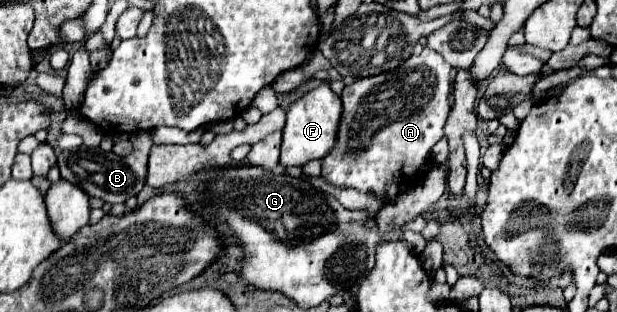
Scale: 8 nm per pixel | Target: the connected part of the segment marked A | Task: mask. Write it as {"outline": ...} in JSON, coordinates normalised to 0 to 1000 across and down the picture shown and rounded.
{"outline":[[[689,151],[682,176],[666,176],[643,221],[643,234],[627,228],[608,247],[579,253],[572,272],[562,272],[553,304],[556,375],[546,465],[524,510],[524,574],[546,599],[572,599],[585,619],[601,619],[614,638],[640,638],[647,619],[660,612],[676,561],[686,554],[699,471],[718,439],[718,401],[731,356],[731,292],[731,215],[695,151]]]}

